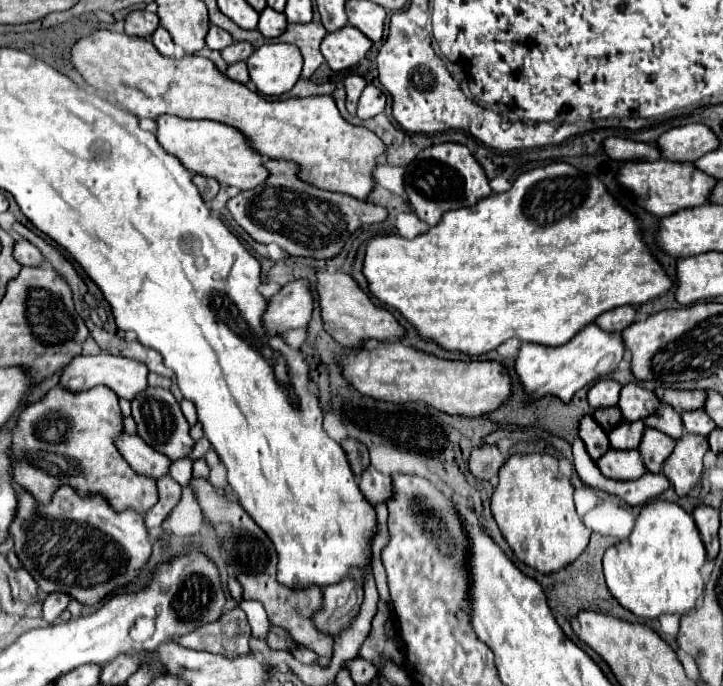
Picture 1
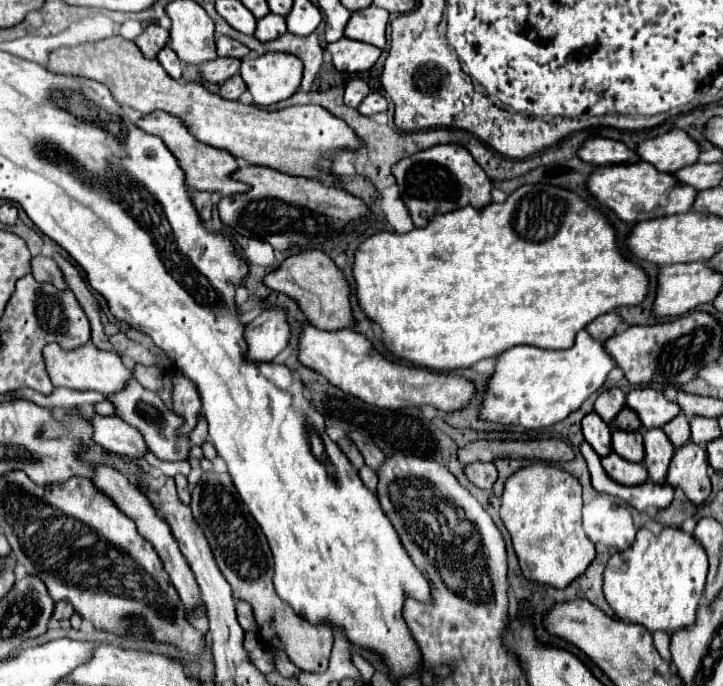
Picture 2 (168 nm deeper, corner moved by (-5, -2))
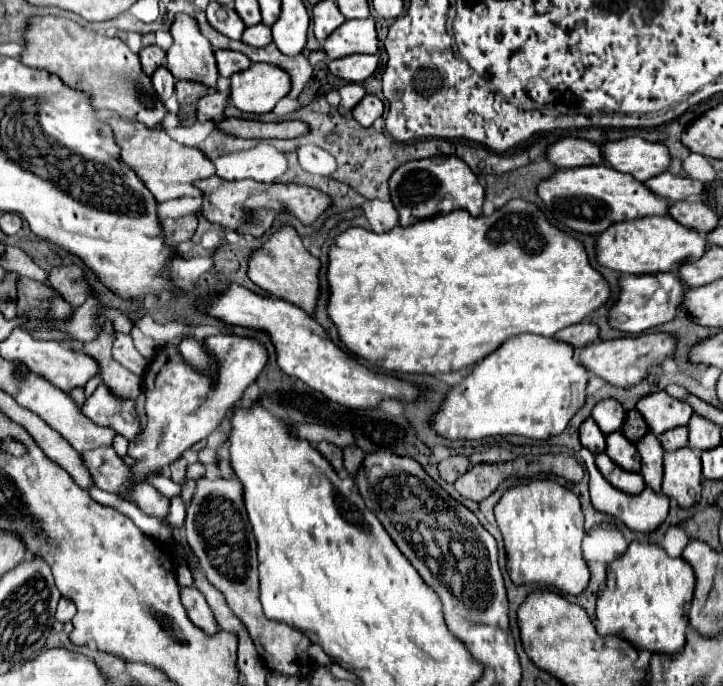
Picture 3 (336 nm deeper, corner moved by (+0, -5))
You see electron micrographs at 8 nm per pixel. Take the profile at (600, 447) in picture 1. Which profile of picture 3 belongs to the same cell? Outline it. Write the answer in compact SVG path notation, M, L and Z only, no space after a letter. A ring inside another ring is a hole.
M587 418L583 424L581 424L581 444L585 448L589 448L593 454L601 454L605 452L605 434L599 430L599 426L595 424L593 418Z

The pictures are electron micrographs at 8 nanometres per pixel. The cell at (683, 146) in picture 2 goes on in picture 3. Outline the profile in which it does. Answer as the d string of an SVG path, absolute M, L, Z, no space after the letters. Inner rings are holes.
M637 136L607 142L603 156L611 168L627 172L641 182L663 174L671 166L671 154L665 144L647 142Z

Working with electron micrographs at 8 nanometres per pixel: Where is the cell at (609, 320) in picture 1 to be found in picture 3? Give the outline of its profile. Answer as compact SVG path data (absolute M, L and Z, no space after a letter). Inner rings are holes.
M585 320L581 324L573 324L569 328L559 330L555 334L555 338L563 340L563 342L569 342L575 348L583 348L583 346L599 340L599 326L593 324L593 322L589 322L589 320Z

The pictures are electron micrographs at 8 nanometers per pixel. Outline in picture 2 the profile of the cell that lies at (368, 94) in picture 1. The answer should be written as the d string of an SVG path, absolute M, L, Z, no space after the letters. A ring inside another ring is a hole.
M372 91L368 95L368 99L364 99L364 103L360 103L358 111L366 117L372 115L372 113L378 113L378 111L386 111L386 99L378 91Z

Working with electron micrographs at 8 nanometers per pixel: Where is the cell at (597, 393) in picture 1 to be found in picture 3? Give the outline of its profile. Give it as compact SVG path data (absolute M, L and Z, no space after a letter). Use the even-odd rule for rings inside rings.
M605 398L605 400L595 404L591 416L593 416L593 420L597 422L597 426L601 428L603 434L611 434L611 432L621 428L621 424L625 420L625 410L613 398Z

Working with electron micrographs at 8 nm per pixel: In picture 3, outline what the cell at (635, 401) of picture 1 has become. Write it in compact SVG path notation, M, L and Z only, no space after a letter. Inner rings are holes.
M665 390L647 394L637 402L637 410L643 414L653 434L663 434L675 426L685 426L693 414L687 402L671 398Z

